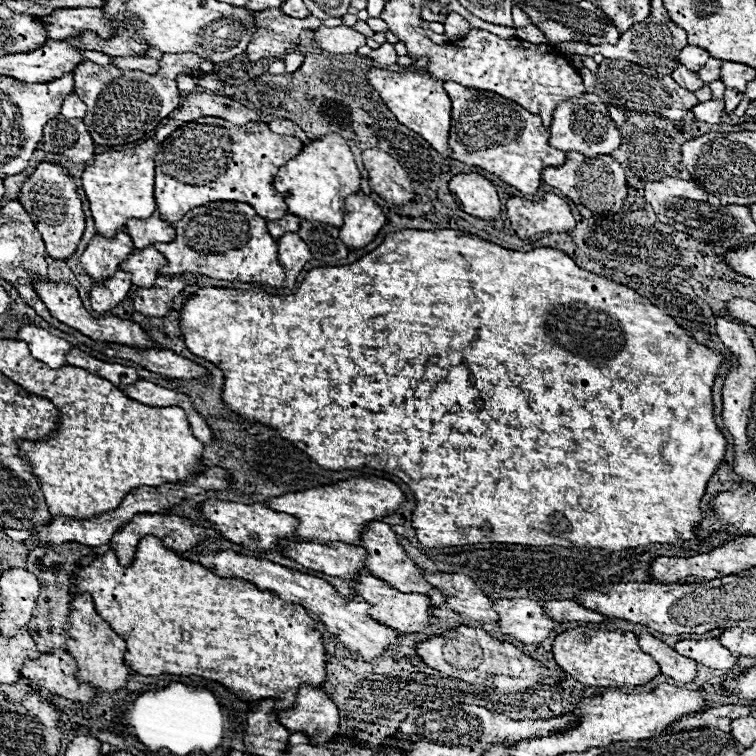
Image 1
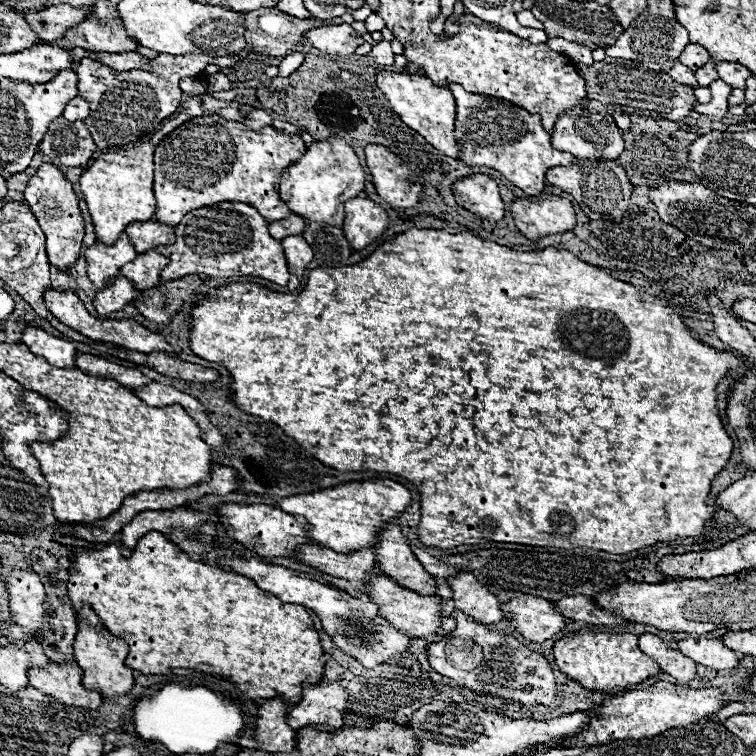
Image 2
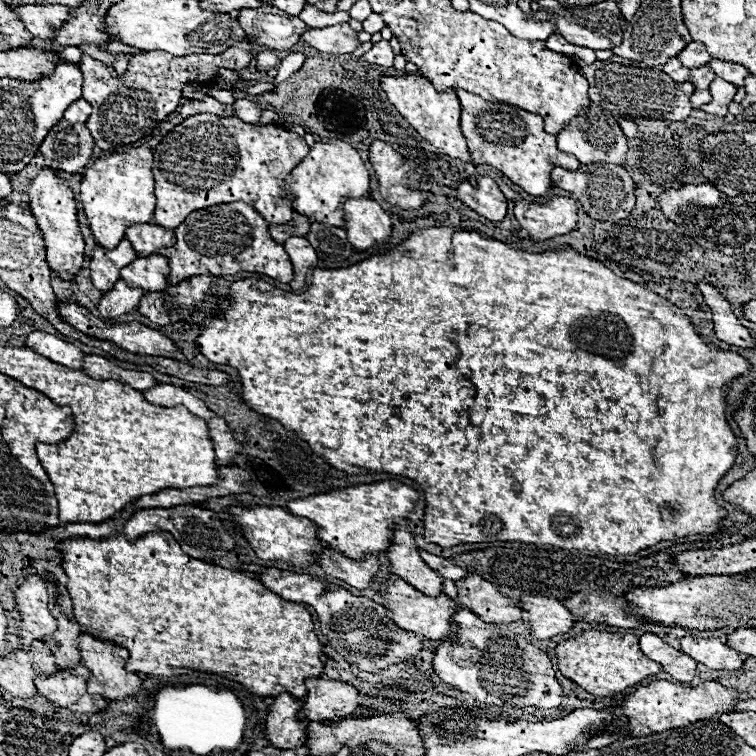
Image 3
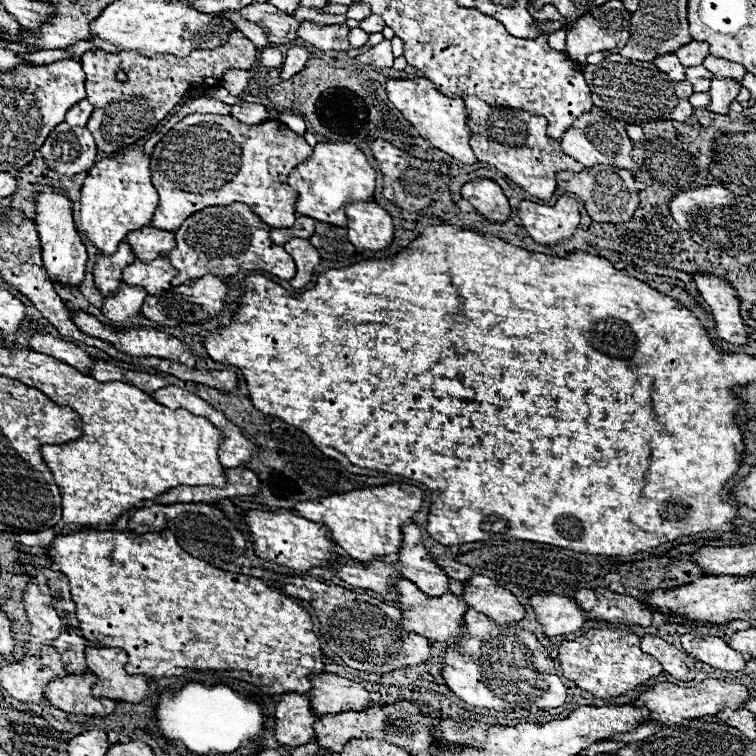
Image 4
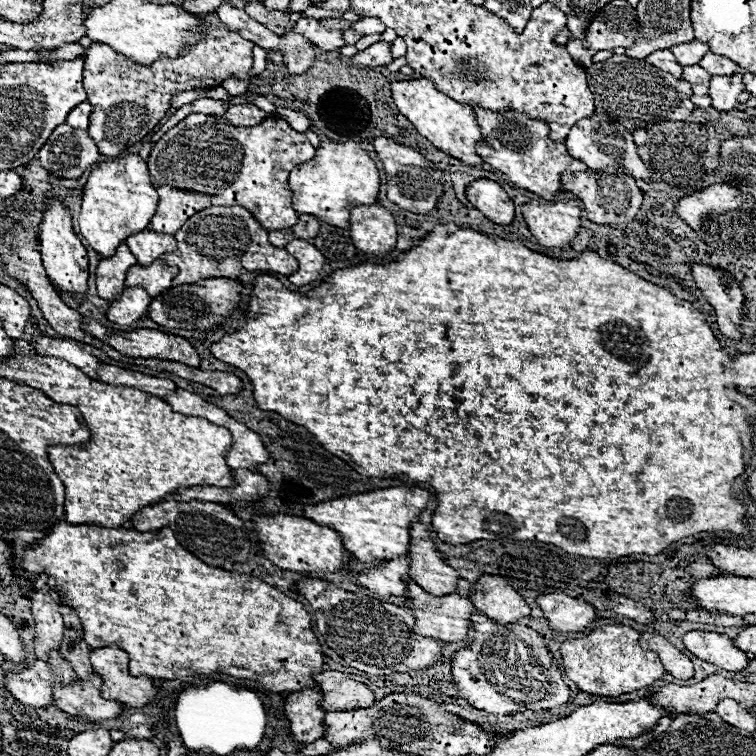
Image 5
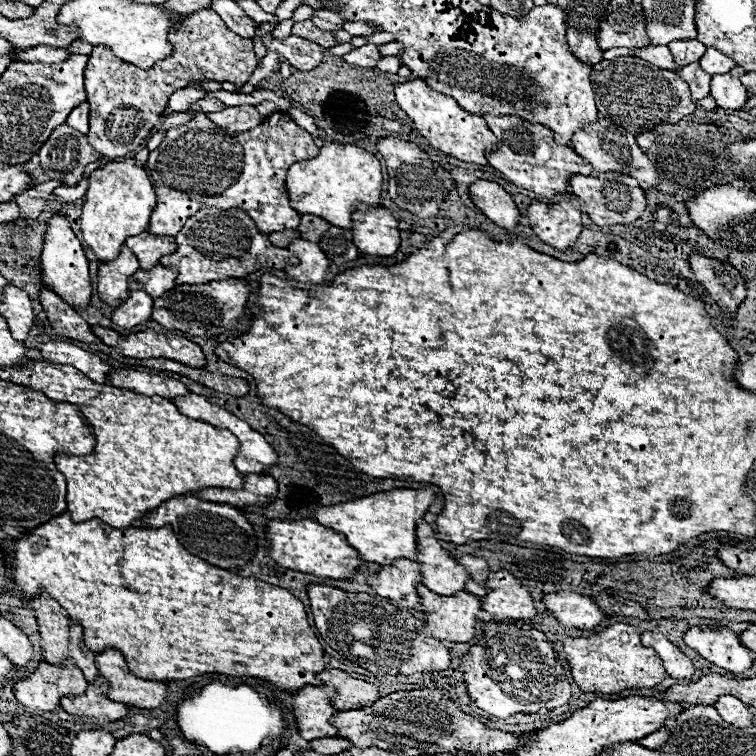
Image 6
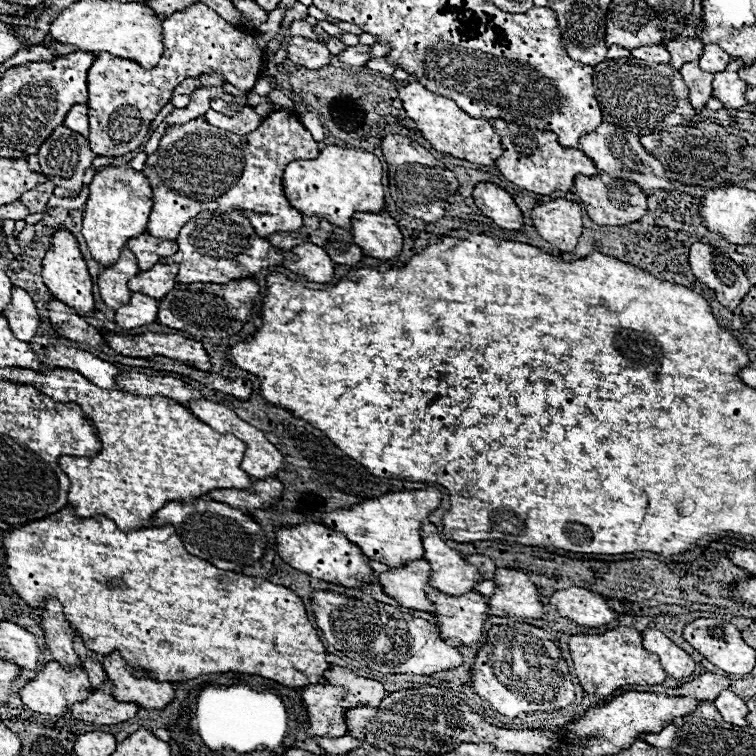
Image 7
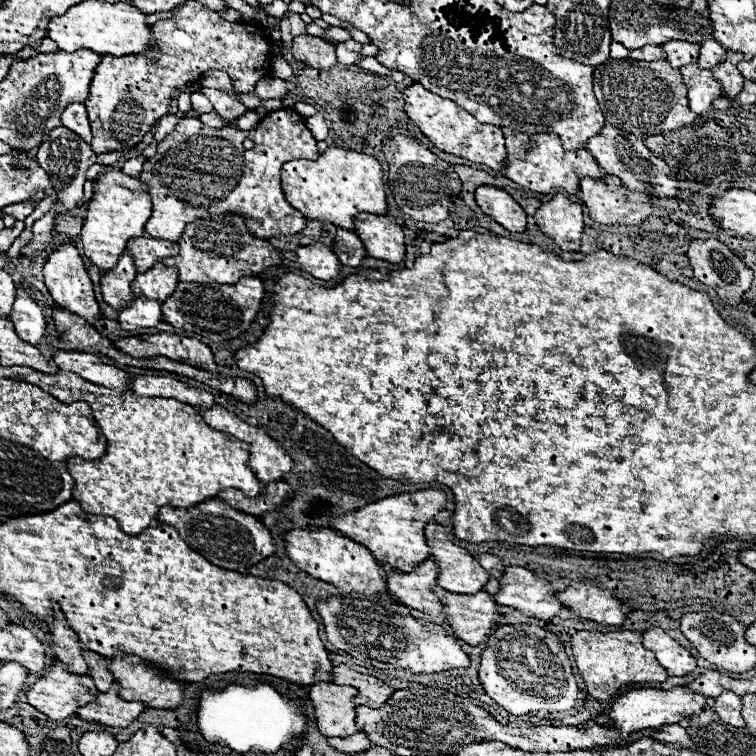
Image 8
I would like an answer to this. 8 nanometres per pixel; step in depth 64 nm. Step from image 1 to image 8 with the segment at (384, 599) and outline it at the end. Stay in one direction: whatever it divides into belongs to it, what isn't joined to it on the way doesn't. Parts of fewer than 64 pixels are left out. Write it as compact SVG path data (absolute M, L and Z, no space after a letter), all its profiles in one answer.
M436 588L436 594L446 606L446 618L452 626L452 634L470 646L484 642L484 638L504 618L500 604L496 604L494 596L488 592L478 592L474 596L456 596L454 592Z

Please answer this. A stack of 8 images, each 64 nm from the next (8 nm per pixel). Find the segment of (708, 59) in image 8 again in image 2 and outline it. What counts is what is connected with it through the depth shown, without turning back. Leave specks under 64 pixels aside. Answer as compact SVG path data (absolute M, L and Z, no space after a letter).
M716 62L716 72L718 72L720 80L730 84L732 88L744 88L748 76L752 76L752 72L748 68L744 68L742 64L736 64L736 62Z

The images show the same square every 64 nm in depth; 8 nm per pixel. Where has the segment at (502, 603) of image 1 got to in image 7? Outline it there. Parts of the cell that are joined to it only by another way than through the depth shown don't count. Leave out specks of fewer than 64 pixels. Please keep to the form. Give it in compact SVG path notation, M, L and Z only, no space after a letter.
M578 586L554 592L550 596L550 606L556 606L564 618L576 622L578 626L598 628L618 618L618 612L608 606L602 594Z

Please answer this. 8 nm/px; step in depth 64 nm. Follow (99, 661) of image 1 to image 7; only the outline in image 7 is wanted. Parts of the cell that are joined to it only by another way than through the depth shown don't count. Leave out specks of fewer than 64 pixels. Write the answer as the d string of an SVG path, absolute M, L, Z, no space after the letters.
M112 652L104 656L102 660L104 670L108 672L108 678L114 682L114 698L116 700L128 700L134 704L140 704L140 708L164 708L168 706L176 692L170 682L152 680L142 670L136 670L120 656L120 652Z

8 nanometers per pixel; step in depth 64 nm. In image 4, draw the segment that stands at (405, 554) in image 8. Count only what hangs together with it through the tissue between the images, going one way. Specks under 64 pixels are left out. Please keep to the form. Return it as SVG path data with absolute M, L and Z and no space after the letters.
M386 484L364 490L352 490L328 498L296 504L296 512L312 522L324 524L332 532L332 540L354 560L370 562L388 554L398 554L402 548L402 524L412 518L424 502L424 492L408 484Z

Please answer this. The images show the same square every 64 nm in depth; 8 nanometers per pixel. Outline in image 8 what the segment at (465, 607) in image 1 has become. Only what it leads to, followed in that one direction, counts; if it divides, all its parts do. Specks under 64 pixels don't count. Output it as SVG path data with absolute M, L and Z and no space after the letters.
M508 566L500 578L500 592L494 594L500 606L514 606L524 616L552 620L564 606L556 600L552 584L538 578L532 570L522 566Z

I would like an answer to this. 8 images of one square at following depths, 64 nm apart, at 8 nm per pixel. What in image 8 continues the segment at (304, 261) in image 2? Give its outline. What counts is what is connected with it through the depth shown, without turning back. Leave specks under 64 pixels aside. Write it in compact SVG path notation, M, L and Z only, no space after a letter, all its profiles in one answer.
M322 244L302 246L296 250L296 254L298 254L296 268L304 270L320 280L336 280L338 278L342 264L328 246L322 246Z

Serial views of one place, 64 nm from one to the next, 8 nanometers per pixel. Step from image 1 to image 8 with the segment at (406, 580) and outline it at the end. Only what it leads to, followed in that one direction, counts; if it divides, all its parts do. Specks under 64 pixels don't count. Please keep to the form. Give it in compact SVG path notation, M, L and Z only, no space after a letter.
M428 524L426 536L432 548L432 560L440 566L438 586L456 594L476 594L484 588L490 580L488 570L484 570L466 548L452 544L444 536L444 526Z

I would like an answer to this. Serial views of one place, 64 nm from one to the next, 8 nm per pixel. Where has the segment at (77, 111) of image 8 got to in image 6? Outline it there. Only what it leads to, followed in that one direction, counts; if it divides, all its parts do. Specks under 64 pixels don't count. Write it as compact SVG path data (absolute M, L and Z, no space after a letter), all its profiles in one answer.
M88 102L76 106L76 108L70 112L70 116L66 118L66 124L68 124L70 128L86 134L86 132L88 132L88 112L90 112Z

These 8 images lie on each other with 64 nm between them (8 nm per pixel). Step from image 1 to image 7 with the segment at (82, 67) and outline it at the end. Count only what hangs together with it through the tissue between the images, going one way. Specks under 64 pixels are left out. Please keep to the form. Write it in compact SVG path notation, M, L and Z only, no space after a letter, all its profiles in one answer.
M196 2L162 20L164 54L158 66L146 70L132 60L118 60L108 52L96 54L88 72L88 140L92 152L98 156L124 156L136 150L148 136L150 122L170 102L172 90L186 78L198 78L210 72L210 68L224 74L226 82L238 90L250 92L264 62L264 50L256 44L252 32L228 24L214 10Z

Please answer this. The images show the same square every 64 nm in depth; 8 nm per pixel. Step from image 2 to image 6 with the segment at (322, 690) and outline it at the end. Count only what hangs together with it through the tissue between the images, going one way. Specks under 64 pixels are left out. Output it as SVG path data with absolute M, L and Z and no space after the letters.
M330 668L318 674L318 678L322 680L324 686L334 686L338 688L336 694L336 708L360 708L364 704L374 704L380 698L380 690L378 686L352 678L348 672Z

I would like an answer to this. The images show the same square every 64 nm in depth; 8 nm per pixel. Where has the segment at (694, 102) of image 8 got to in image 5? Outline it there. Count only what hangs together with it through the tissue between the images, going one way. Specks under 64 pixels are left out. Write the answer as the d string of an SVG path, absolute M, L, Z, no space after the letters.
M698 64L684 68L684 70L682 70L682 78L692 84L692 90L694 90L696 96L706 96L706 94L708 94L710 74L704 72L704 68L700 68Z

